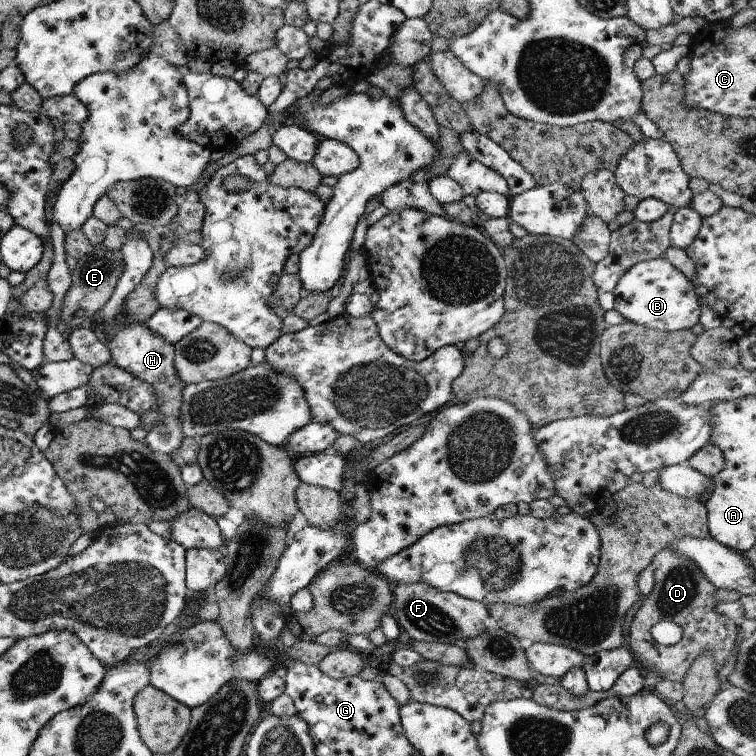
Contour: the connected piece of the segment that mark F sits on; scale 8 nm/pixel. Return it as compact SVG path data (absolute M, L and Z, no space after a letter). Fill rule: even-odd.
M413 582L395 586L390 613L400 630L406 632L411 640L463 647L465 638L473 638L485 630L483 620L488 616L486 608L480 601L463 598L449 591L435 590L425 582Z

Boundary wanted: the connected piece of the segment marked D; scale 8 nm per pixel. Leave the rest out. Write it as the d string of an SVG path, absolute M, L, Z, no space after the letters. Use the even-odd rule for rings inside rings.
M668 547L657 551L651 558L649 567L653 571L653 590L647 596L641 597L641 606L635 612L627 634L627 646L631 650L632 658L637 660L636 665L642 670L657 670L659 678L663 680L680 683L691 662L703 652L707 652L717 665L721 666L735 646L738 621L725 618L713 610L713 594L716 588L691 560L679 556ZM659 619L669 620L678 625L682 633L679 642L669 646L659 646L657 642L653 642L653 638L649 636L649 629L655 622L659 622Z

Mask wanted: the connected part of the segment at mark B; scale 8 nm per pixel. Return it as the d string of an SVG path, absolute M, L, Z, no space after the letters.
M659 257L638 262L623 273L613 287L613 309L625 321L651 330L690 330L699 320L699 303L691 281L667 259Z

